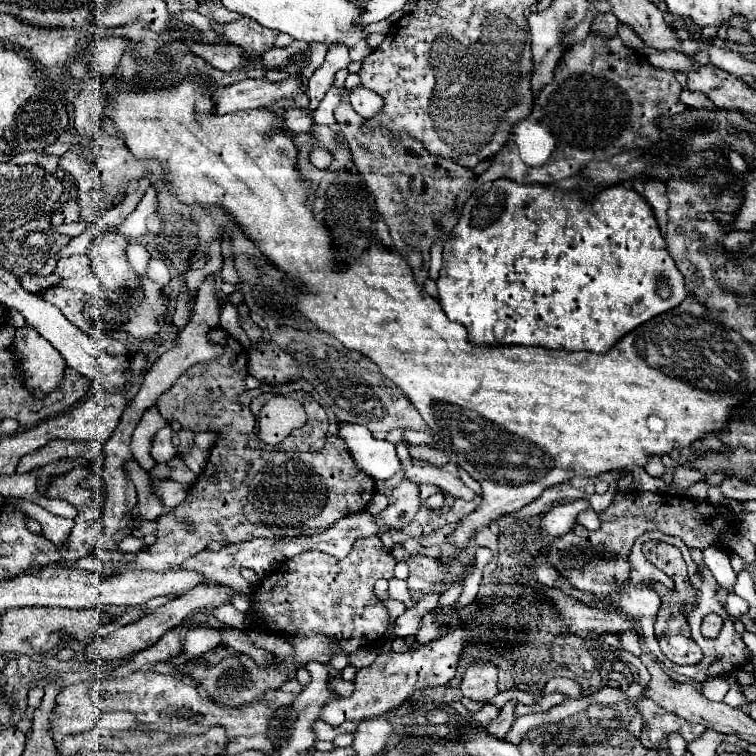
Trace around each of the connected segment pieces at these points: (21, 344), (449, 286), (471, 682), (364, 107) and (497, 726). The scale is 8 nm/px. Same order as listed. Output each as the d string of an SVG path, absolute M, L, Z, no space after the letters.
M31 327L17 329L11 347L21 359L25 385L37 397L53 391L59 385L65 363L61 363L61 355L35 329Z
M507 177L485 183L483 189L473 191L473 195L465 201L459 221L453 227L449 239L445 241L443 267L439 271L437 289L439 289L439 303L445 315L451 321L463 323L469 331L469 339L477 345L541 345L545 349L595 351L595 353L609 351L627 331L633 331L637 325L653 319L655 315L661 315L677 307L687 297L683 275L675 267L675 261L667 251L657 219L653 219L653 209L649 207L643 195L639 195L631 187L625 187L623 183L617 183L603 187L591 199L585 199L581 191L557 191L541 183L517 183Z
M473 659L461 679L461 691L473 701L491 701L499 691L495 663Z
M361 85L355 87L355 89L349 93L349 101L351 101L353 109L355 109L361 117L365 117L365 119L373 117L373 115L379 113L381 107L383 107L383 99L381 99L375 91L369 91L369 89L361 87Z
M511 699L511 701L507 701L501 709L499 709L499 715L497 715L497 719L493 719L493 723L489 725L489 731L491 731L491 735L495 735L495 737L505 737L507 735L507 731L511 729L511 725L515 723L515 707L517 707L517 699Z

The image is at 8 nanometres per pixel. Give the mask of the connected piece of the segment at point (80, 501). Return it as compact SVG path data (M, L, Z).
M75 467L69 473L59 476L57 481L51 483L47 489L47 497L59 497L69 503L73 503L77 509L83 507L85 503L91 501L91 493L79 487L79 480L83 480L86 475L91 475L84 467Z

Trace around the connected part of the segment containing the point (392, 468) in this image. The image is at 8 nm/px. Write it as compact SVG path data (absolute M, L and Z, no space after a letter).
M341 423L339 435L347 441L353 461L373 479L391 479L401 471L395 445L385 439L375 439L363 425Z

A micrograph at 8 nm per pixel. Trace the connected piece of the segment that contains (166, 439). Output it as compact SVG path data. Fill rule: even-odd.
M171 427L157 431L157 435L153 437L153 443L151 443L151 455L155 461L163 461L163 463L167 463L169 459L173 459L177 455L177 447L173 447L173 443L171 443Z

